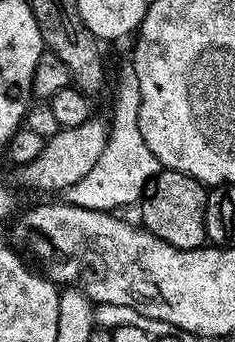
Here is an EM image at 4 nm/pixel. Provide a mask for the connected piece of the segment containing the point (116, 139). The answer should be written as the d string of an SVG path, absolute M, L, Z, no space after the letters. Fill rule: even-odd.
M128 79L120 85L120 98L116 101L116 115L111 122L111 137L108 146L94 167L78 183L66 191L66 200L70 205L86 207L94 211L124 211L127 205L134 206L143 198L144 188L162 166L160 160L146 147L138 120L138 98L140 92L135 80Z

